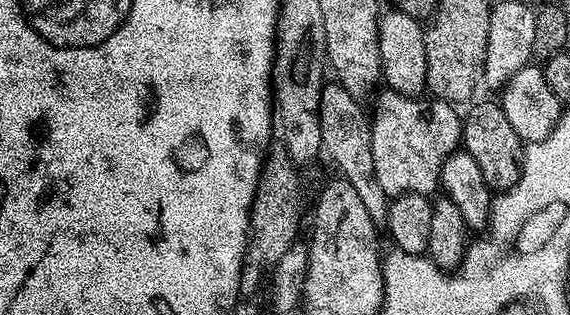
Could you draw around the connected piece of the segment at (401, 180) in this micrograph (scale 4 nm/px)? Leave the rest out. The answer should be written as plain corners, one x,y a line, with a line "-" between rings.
386,88
385,93
381,93
377,97
377,102
371,108
371,124
373,130
371,131
371,155
375,159
375,179
379,179
379,187
383,187
383,191
390,199
400,197
402,193
419,193
422,195
433,195
438,192
441,183
441,168
443,163
447,160
450,153
458,152
459,146
463,141
463,117
457,109
448,101
430,100
430,105
427,102
421,101
425,99
418,99
417,97
405,97
401,93
396,93
394,89

